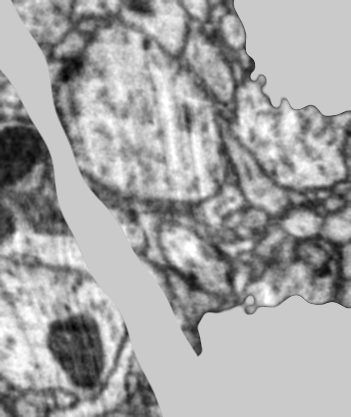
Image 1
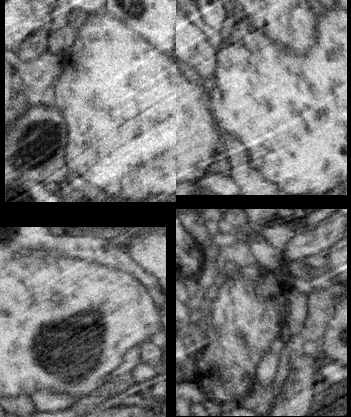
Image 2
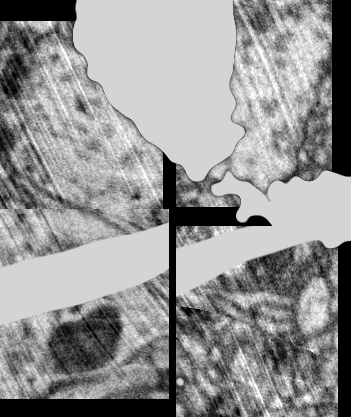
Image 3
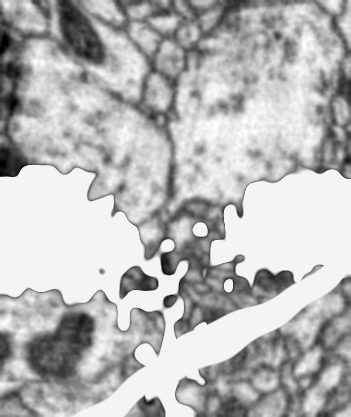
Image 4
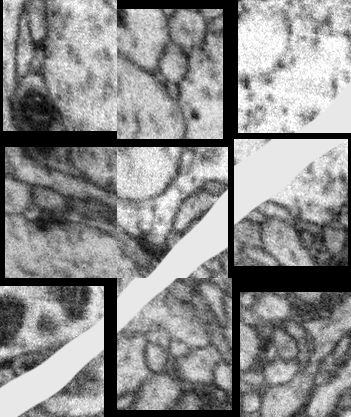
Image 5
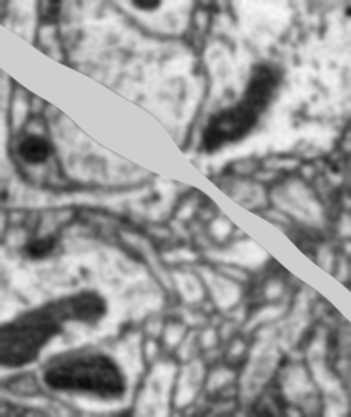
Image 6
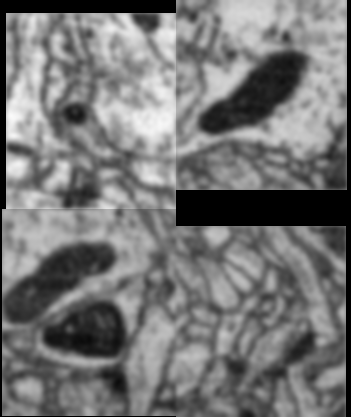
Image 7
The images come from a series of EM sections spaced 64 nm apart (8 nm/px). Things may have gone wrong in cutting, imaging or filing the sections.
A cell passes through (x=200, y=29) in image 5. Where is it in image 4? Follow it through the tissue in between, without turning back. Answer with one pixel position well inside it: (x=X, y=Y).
(x=171, y=61)

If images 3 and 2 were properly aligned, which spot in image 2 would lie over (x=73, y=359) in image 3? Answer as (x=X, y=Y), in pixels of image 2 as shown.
(x=55, y=359)

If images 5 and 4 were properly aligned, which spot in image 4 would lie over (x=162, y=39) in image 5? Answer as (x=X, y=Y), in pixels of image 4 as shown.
(x=146, y=75)

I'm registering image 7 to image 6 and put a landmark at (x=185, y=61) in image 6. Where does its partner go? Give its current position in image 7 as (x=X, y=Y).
(x=190, y=65)

